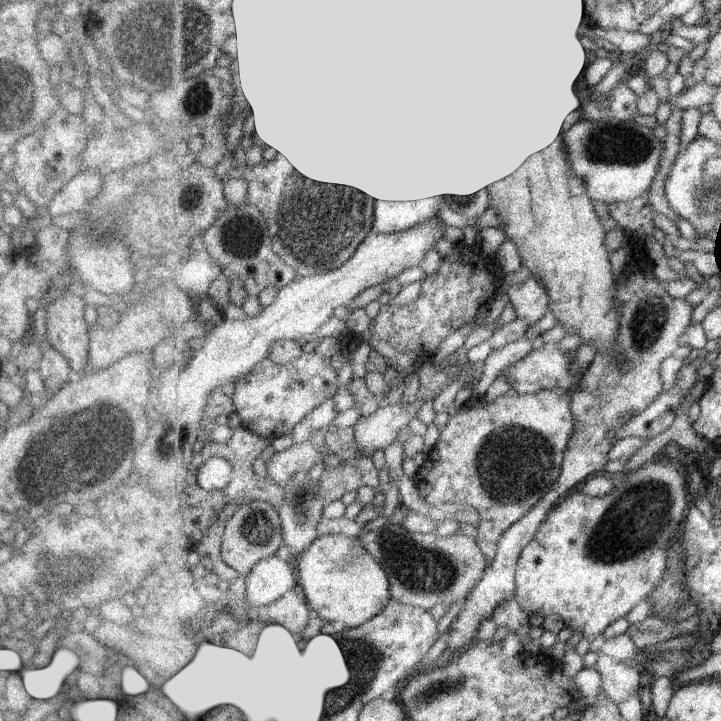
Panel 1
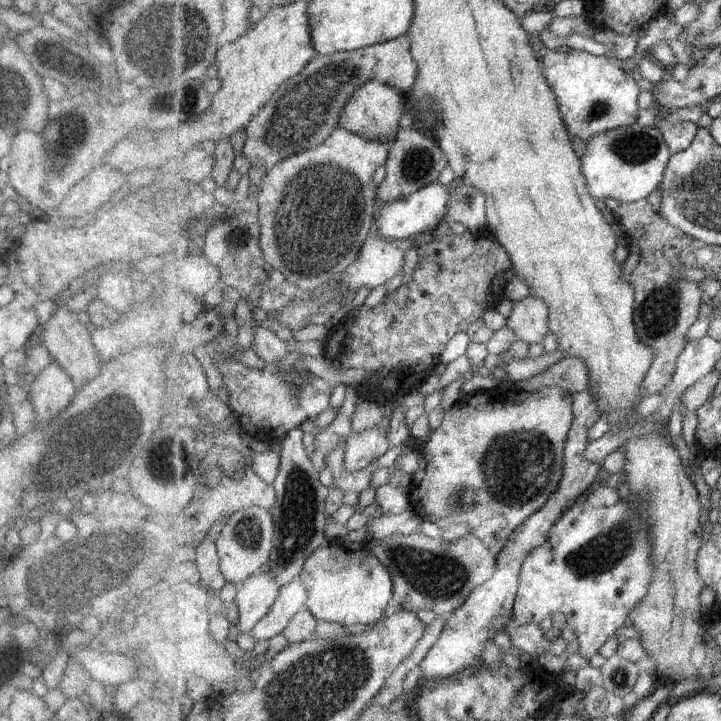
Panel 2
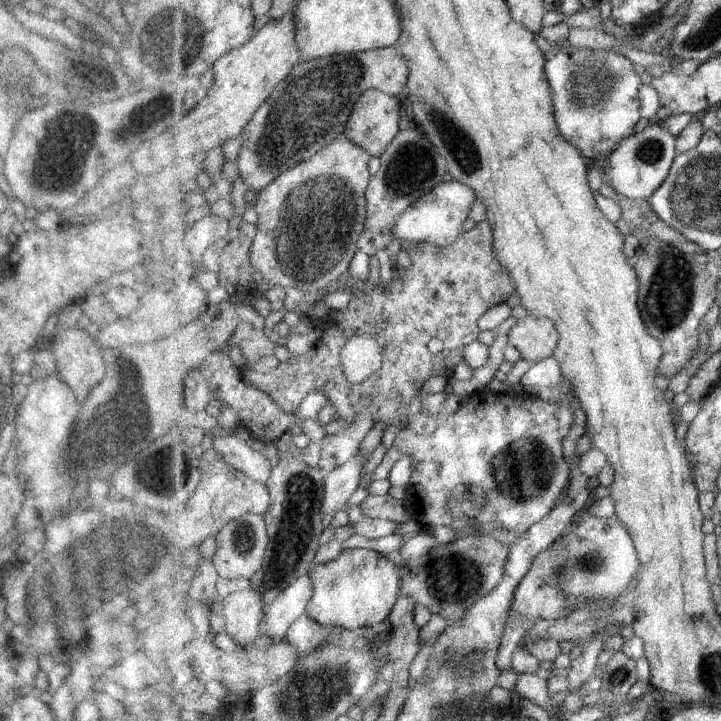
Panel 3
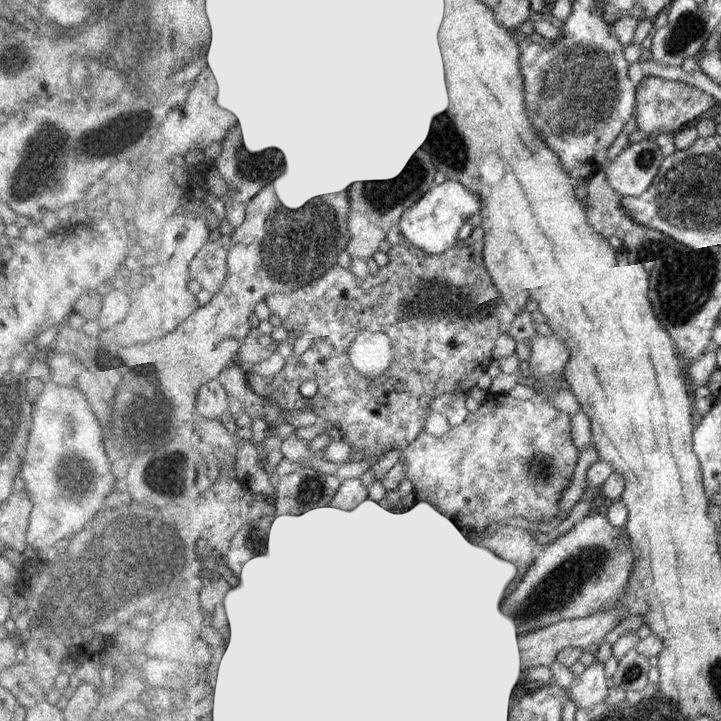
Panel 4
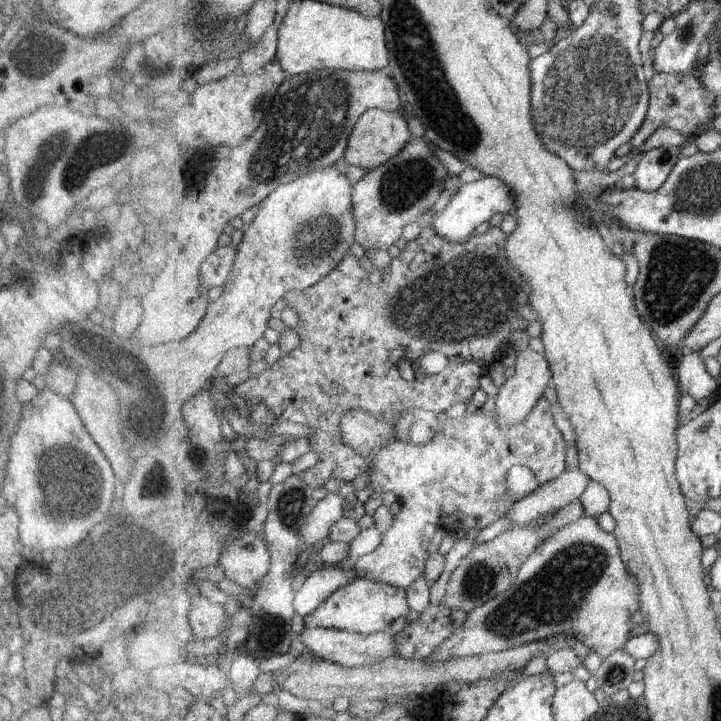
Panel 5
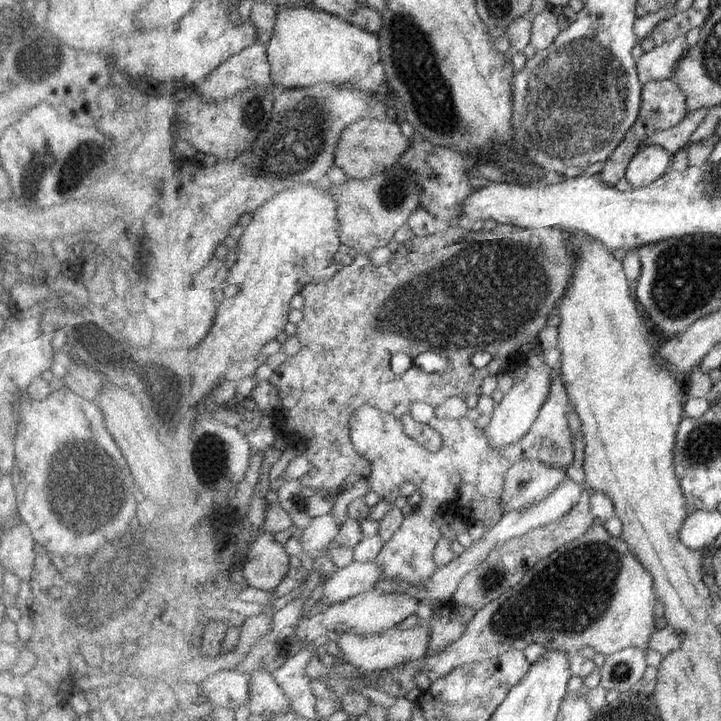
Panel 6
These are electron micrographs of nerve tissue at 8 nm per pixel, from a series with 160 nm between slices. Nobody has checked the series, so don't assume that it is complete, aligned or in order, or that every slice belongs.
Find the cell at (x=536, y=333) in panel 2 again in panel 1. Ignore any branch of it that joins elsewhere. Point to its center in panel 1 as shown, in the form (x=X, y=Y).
(x=530, y=301)

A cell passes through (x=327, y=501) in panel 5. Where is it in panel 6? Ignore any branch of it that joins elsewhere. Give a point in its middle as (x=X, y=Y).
(x=322, y=532)

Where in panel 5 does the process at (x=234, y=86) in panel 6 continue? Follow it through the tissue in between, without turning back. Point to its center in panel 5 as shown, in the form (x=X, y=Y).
(x=256, y=58)

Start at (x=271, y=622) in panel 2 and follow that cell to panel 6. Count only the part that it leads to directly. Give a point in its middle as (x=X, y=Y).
(x=359, y=577)

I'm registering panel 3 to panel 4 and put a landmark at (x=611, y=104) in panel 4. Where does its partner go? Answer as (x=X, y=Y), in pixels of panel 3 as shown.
(x=624, y=102)

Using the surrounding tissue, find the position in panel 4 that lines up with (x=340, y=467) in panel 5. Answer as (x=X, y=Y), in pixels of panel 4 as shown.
(x=353, y=465)

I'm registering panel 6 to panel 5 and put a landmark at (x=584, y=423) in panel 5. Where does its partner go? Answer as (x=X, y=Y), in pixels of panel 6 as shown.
(x=593, y=420)

